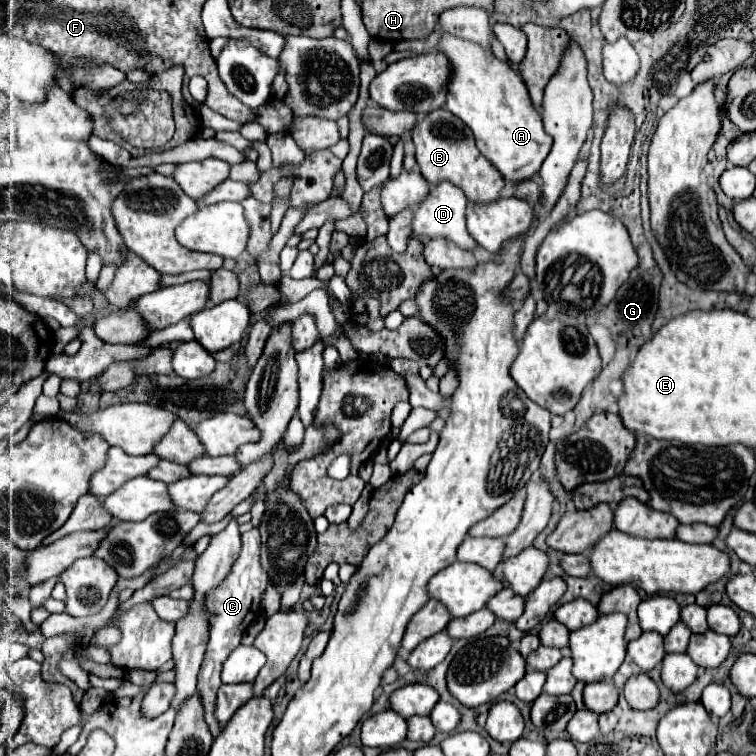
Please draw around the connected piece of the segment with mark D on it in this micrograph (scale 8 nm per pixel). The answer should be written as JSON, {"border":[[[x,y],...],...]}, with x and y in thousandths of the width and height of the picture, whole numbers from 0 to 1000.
{"border":[[[581,242],[581,245],[570,247],[567,261],[549,279],[546,308],[552,313],[565,313],[565,316],[586,313],[586,316],[602,321],[604,327],[610,327],[615,332],[626,332],[631,327],[631,321],[628,321],[626,313],[620,313],[620,306],[615,300],[615,276],[618,276],[618,269],[620,266],[618,266],[615,255],[610,250],[604,250],[602,245],[597,245],[597,242]]]}

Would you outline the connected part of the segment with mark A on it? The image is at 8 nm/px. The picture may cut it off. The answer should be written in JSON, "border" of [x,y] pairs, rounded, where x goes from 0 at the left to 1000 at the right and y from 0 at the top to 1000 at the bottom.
{"border":[[[589,46],[581,54],[581,67],[594,75],[602,91],[594,107],[591,144],[623,168],[634,200],[649,213],[668,239],[684,245],[705,237],[726,205],[731,187],[721,176],[716,149],[705,142],[687,97],[676,86],[660,81],[652,70],[642,70],[636,60],[610,54],[607,49]]]}

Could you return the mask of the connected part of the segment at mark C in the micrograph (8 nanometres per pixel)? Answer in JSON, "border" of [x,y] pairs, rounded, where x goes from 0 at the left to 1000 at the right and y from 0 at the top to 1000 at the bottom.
{"border":[[[335,698],[319,708],[320,724],[316,739],[311,742],[306,758],[300,761],[300,766],[282,782],[276,782],[274,787],[274,803],[276,803],[276,821],[279,821],[279,848],[274,853],[271,861],[271,872],[263,888],[263,903],[261,903],[261,914],[269,922],[269,933],[271,933],[271,954],[276,959],[276,967],[282,970],[282,975],[287,975],[295,962],[292,956],[284,951],[284,925],[287,925],[287,911],[292,906],[292,882],[298,877],[298,872],[303,869],[303,864],[319,851],[319,843],[324,837],[324,832],[329,829],[329,824],[337,819],[335,813],[335,803],[340,803],[343,808],[343,798],[345,798],[345,787],[351,784],[353,776],[353,755],[345,747],[345,713],[343,713],[343,701]]]}

